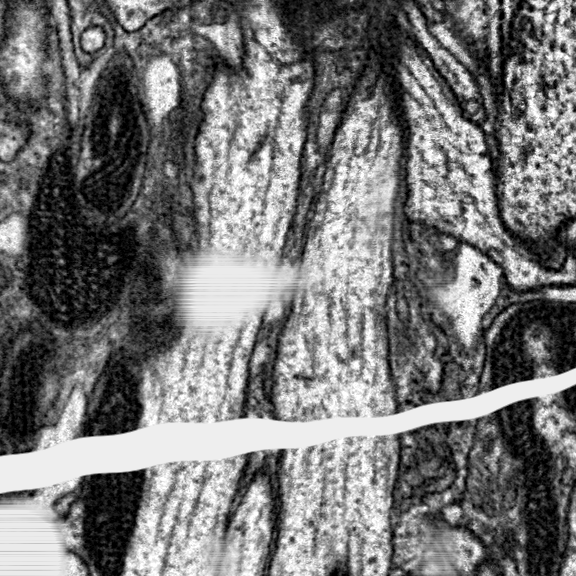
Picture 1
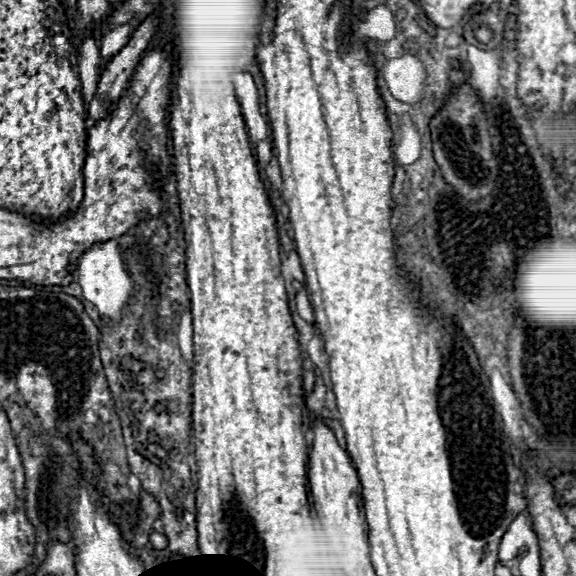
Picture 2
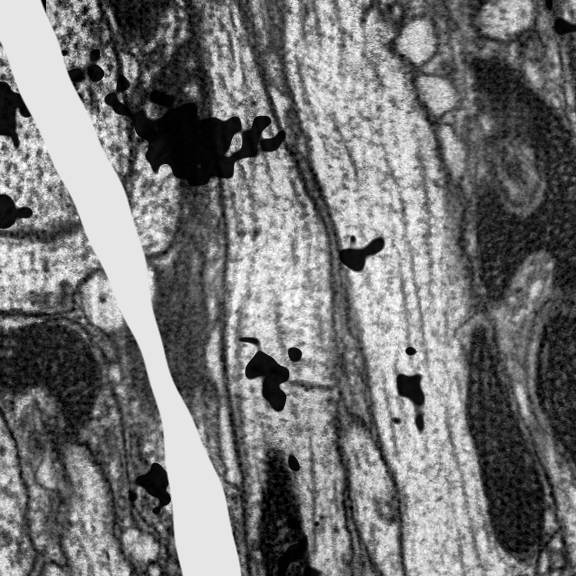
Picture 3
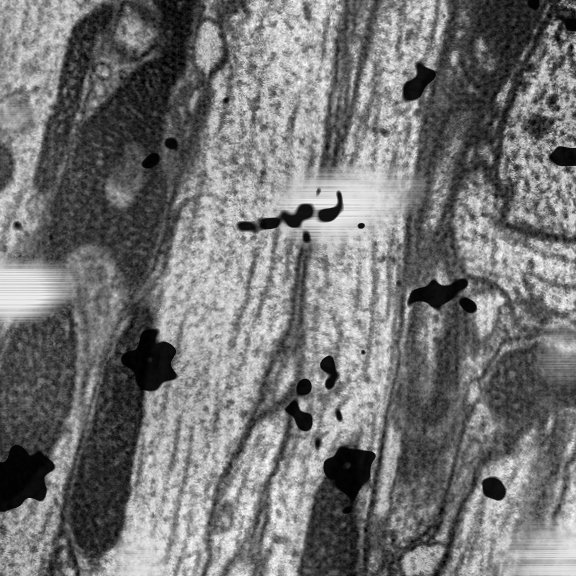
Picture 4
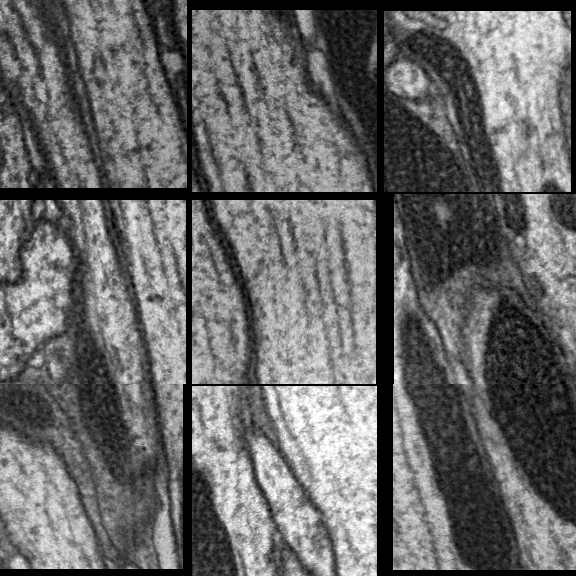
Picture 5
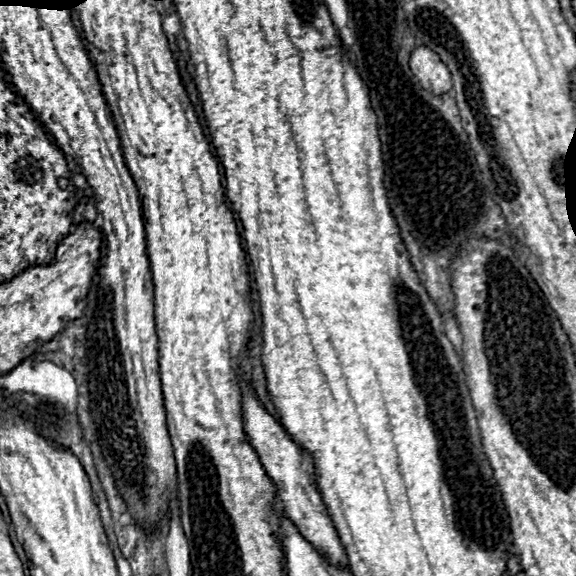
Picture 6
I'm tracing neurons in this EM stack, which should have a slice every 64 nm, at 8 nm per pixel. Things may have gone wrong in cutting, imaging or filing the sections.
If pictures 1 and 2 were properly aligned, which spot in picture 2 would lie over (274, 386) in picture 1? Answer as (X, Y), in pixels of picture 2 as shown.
(304, 382)

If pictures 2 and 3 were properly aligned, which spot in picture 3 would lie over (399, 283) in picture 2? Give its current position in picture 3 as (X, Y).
(439, 300)

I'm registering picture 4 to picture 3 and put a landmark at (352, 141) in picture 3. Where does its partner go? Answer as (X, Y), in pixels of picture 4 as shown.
(275, 157)

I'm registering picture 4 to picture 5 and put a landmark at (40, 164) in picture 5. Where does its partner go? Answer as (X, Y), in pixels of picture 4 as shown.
(486, 134)

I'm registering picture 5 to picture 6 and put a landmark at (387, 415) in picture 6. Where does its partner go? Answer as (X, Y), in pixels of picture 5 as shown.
(364, 426)

